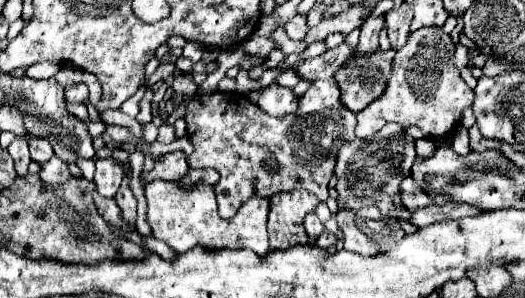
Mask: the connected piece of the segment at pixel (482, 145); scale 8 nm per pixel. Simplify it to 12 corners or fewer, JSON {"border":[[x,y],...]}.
{"border":[[477,125],[469,129],[471,149],[483,152],[494,149],[502,154],[498,142],[483,139]]}

